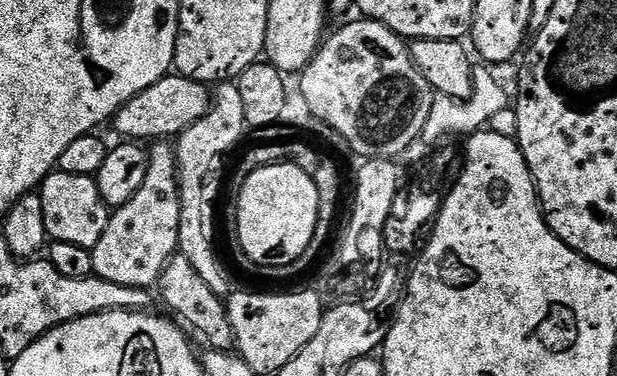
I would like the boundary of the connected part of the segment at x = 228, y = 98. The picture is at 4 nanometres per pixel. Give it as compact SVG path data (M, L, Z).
M222 83L217 86L212 97L210 110L192 127L185 129L177 138L176 152L178 154L178 189L180 191L180 239L178 240L179 250L187 259L192 262L192 267L196 267L196 272L216 291L216 295L223 299L229 298L232 292L230 277L226 274L226 269L222 266L222 261L218 258L218 253L214 250L214 204L218 201L218 172L222 169L222 160L237 147L242 141L242 136L248 133L248 126L244 119L244 102L238 90L237 84Z

